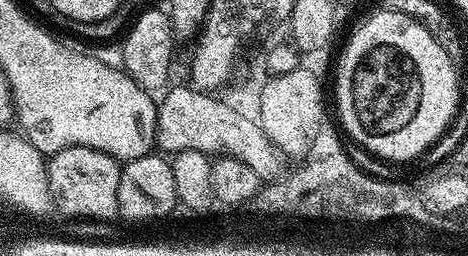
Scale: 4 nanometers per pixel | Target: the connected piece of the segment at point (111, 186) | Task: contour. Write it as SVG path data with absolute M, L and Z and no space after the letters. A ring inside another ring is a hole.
M73 145L62 149L49 158L46 167L53 208L66 217L95 217L98 221L117 218L119 172L119 162L92 147Z

